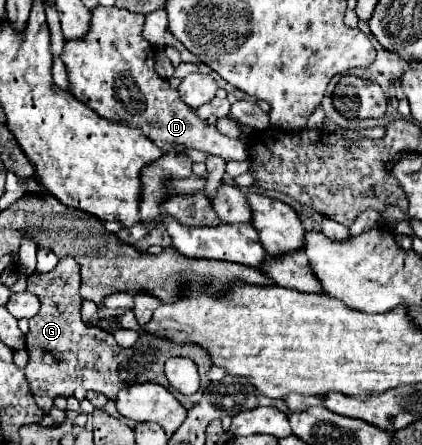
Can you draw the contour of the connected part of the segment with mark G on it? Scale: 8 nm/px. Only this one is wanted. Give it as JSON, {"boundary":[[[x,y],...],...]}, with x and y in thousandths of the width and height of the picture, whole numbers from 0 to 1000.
{"boundary":[[[154,575],[140,584],[140,593],[111,611],[111,616],[73,616],[64,620],[64,656],[83,661],[97,679],[97,697],[88,701],[88,710],[78,719],[69,719],[69,746],[59,755],[59,778],[69,791],[69,818],[59,822],[59,845],[64,858],[73,863],[73,881],[83,890],[83,903],[116,926],[121,903],[130,899],[130,890],[168,890],[178,881],[178,872],[201,872],[201,876],[225,876],[249,885],[258,899],[277,894],[277,881],[306,863],[334,863],[334,858],[372,858],[396,867],[391,840],[386,840],[386,818],[400,800],[443,800],[467,818],[472,845],[476,845],[476,872],[486,872],[495,863],[491,854],[491,831],[500,827],[500,809],[495,796],[486,787],[476,787],[476,778],[457,778],[457,773],[438,773],[438,778],[419,778],[400,764],[382,764],[363,751],[344,751],[329,755],[320,778],[310,782],[282,782],[268,751],[239,742],[235,733],[201,733],[187,706],[187,688],[192,688],[192,661],[187,661],[187,598],[173,580]]]}

